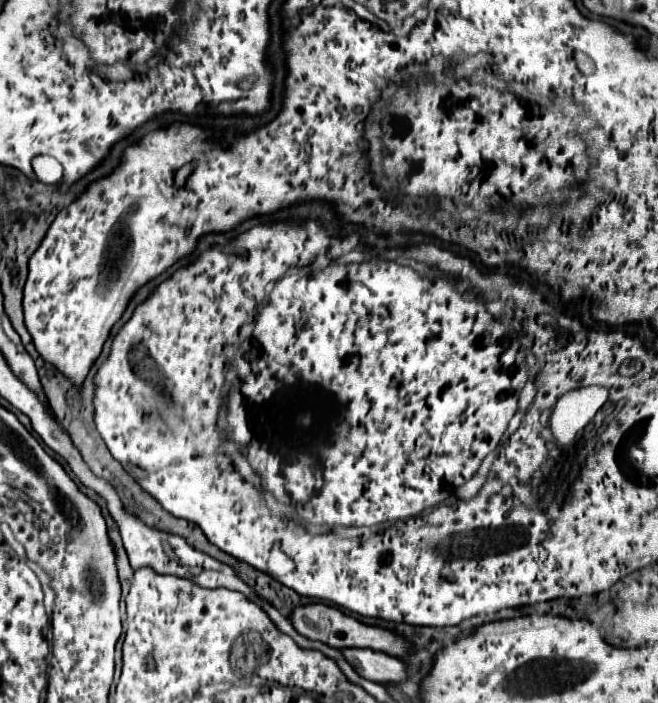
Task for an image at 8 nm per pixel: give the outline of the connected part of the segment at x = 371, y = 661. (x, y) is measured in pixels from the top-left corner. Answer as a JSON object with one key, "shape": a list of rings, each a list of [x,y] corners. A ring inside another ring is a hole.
{"shape":[[[343,649],[347,661],[351,661],[353,669],[375,683],[405,683],[407,681],[407,665],[391,655],[371,651],[371,649]]]}

